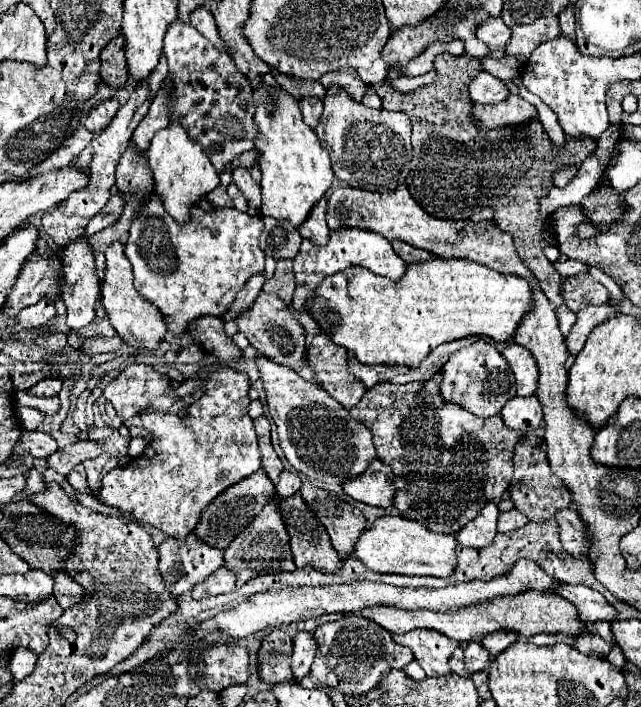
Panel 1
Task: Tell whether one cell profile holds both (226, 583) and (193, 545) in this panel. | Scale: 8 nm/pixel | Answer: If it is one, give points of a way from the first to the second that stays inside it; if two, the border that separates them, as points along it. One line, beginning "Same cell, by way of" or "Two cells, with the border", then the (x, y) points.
Two cells, with the border (189, 594), (198, 583), (208, 579), (213, 572), (216, 572), (224, 565)

